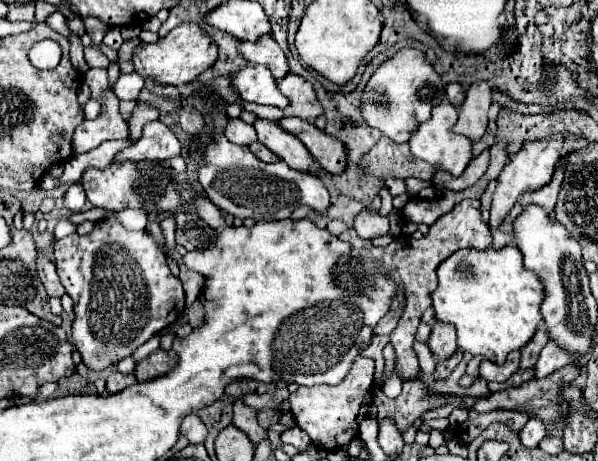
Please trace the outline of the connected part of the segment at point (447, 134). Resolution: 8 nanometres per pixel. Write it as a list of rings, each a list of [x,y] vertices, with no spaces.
[[[449,101],[433,107],[431,119],[421,123],[419,129],[409,139],[413,155],[417,155],[417,159],[433,163],[433,167],[437,167],[437,169],[445,169],[453,175],[461,175],[465,171],[465,167],[469,165],[469,161],[473,159],[473,153],[471,153],[473,143],[465,135],[459,135],[453,131],[455,123],[457,123],[457,107],[453,107]]]

